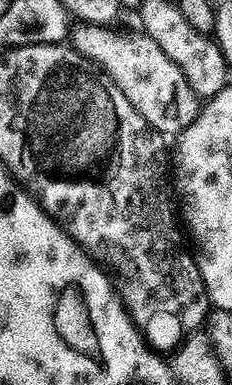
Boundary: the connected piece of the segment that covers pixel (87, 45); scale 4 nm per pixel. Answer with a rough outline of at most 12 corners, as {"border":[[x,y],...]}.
{"border":[[77,23],[71,47],[161,134],[201,97],[150,37]]}

